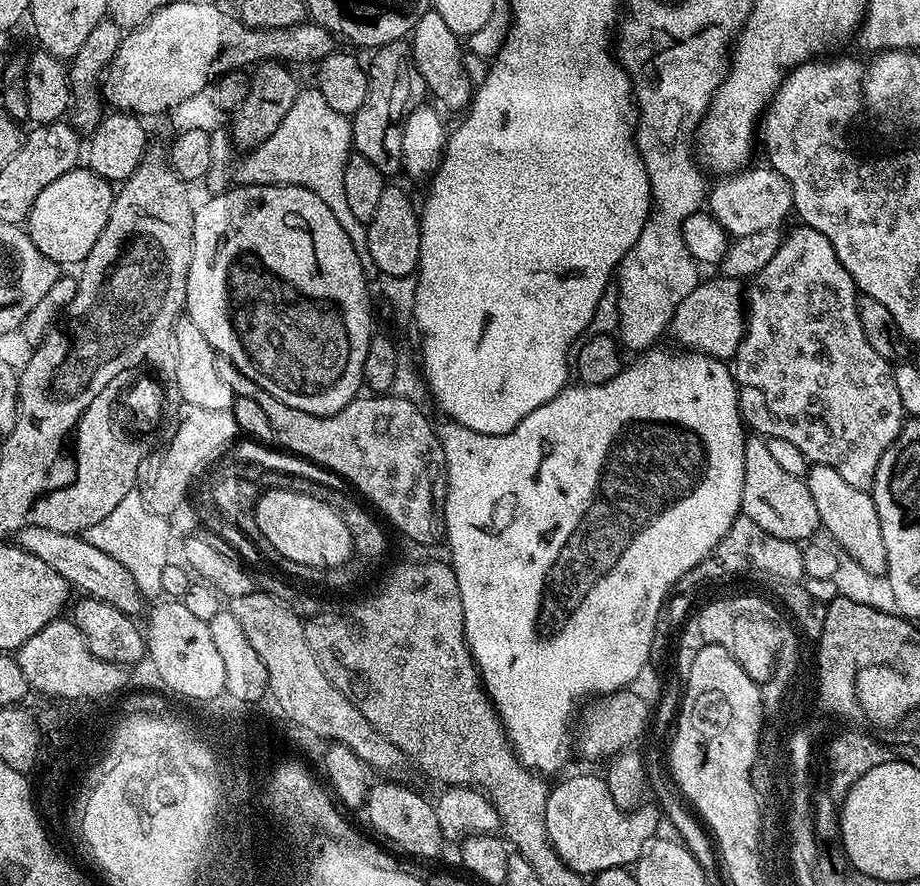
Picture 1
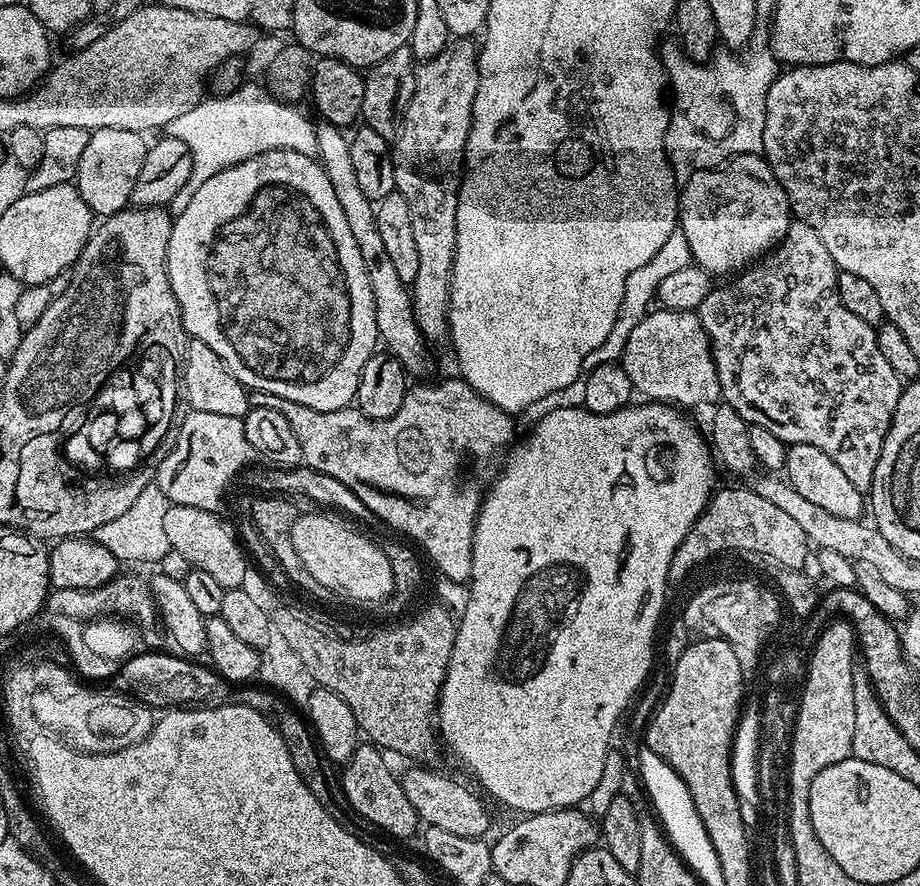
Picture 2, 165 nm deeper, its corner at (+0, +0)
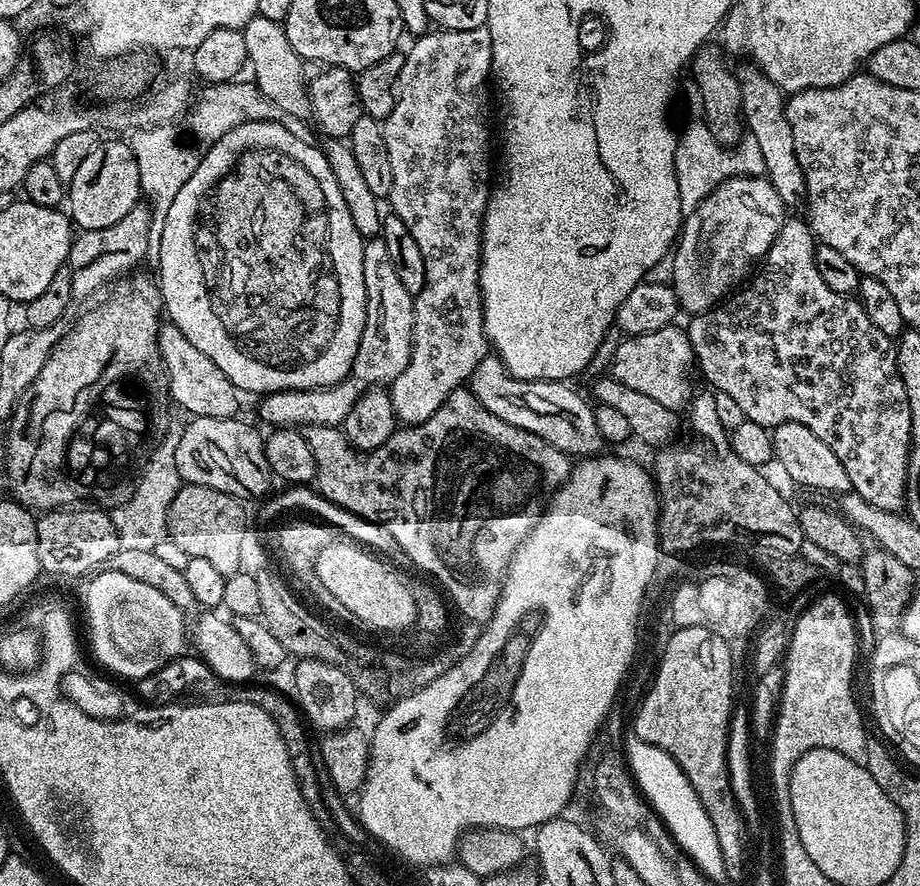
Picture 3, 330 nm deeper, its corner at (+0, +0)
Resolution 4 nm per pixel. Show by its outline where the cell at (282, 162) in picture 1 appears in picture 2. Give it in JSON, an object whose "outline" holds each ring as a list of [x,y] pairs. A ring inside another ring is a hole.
{"outline":[[[245,82],[234,94],[225,96],[209,95],[198,102],[194,110],[174,118],[167,126],[167,135],[186,142],[192,155],[190,178],[178,194],[174,194],[170,205],[173,217],[186,210],[186,202],[194,198],[198,186],[208,181],[214,174],[235,164],[246,162],[263,152],[285,148],[312,156],[316,151],[316,124],[308,121],[302,107],[295,103],[277,100],[263,83]]]}

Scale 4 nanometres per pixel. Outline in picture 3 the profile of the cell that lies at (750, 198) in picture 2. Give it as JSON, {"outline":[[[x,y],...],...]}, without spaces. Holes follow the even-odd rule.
{"outline":[[[736,176],[724,180],[693,208],[695,210],[683,219],[672,252],[674,272],[671,280],[679,307],[692,316],[721,303],[751,275],[756,263],[767,255],[786,219],[786,205],[765,177]]]}

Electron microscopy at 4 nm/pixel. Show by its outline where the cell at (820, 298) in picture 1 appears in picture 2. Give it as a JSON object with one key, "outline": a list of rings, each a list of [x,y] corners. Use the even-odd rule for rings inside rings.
{"outline":[[[793,219],[786,234],[779,244],[768,252],[766,258],[745,268],[735,278],[729,279],[728,281],[732,280],[729,284],[724,284],[721,288],[720,285],[714,286],[710,290],[698,309],[698,315],[702,322],[702,330],[706,330],[708,341],[712,344],[712,357],[716,363],[723,403],[738,410],[738,414],[742,414],[742,418],[747,424],[763,426],[765,430],[770,430],[770,434],[774,434],[774,438],[778,438],[786,445],[818,446],[818,450],[822,450],[822,454],[830,454],[830,458],[834,458],[836,465],[842,469],[842,474],[846,474],[846,478],[850,478],[850,482],[854,482],[858,491],[868,494],[872,491],[874,466],[878,466],[878,454],[882,454],[882,442],[890,430],[892,415],[898,406],[902,380],[896,375],[890,362],[886,362],[882,350],[878,350],[876,328],[862,322],[862,318],[850,314],[850,310],[846,310],[846,306],[842,306],[842,298],[838,298],[838,290],[836,289],[837,271],[834,258],[830,258],[830,250],[826,250],[822,238],[818,238],[818,230],[814,230],[814,226],[810,226],[806,222]]]}

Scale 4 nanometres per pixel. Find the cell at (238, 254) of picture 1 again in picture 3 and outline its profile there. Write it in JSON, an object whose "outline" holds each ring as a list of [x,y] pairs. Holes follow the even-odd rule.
{"outline":[[[269,120],[266,122],[246,122],[242,126],[236,126],[234,130],[230,130],[226,134],[222,134],[222,138],[218,138],[218,142],[211,144],[204,157],[198,162],[194,174],[190,174],[190,178],[186,178],[186,186],[182,186],[182,190],[178,190],[174,202],[170,202],[170,214],[166,214],[166,222],[162,226],[162,246],[158,253],[158,259],[160,259],[158,283],[160,297],[164,299],[163,311],[166,313],[167,319],[176,324],[178,330],[182,330],[182,334],[186,334],[186,338],[190,338],[190,342],[194,342],[194,346],[198,346],[198,350],[202,350],[202,354],[206,354],[206,358],[210,358],[210,362],[214,362],[214,366],[218,366],[218,370],[222,370],[222,374],[226,374],[226,378],[230,378],[232,385],[241,393],[310,392],[315,388],[329,388],[348,377],[348,372],[352,369],[354,362],[354,354],[358,354],[358,342],[362,342],[362,326],[366,322],[366,278],[362,278],[364,242],[365,237],[358,234],[354,222],[350,219],[350,210],[346,210],[342,190],[338,190],[338,181],[334,178],[334,170],[330,170],[330,162],[326,162],[323,151],[317,145],[315,148],[312,142],[308,140],[294,138],[294,134],[290,134],[290,130],[286,130],[286,126],[281,124],[275,124]]]}

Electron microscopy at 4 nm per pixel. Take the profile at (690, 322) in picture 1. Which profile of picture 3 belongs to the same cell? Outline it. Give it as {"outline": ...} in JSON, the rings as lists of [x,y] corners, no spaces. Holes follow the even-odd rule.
{"outline":[[[671,326],[621,340],[612,358],[610,375],[622,382],[622,386],[630,386],[630,390],[638,390],[638,394],[646,394],[649,398],[662,402],[662,406],[683,409],[694,395],[692,372],[694,376],[696,355],[690,346],[687,331],[678,327]]]}

